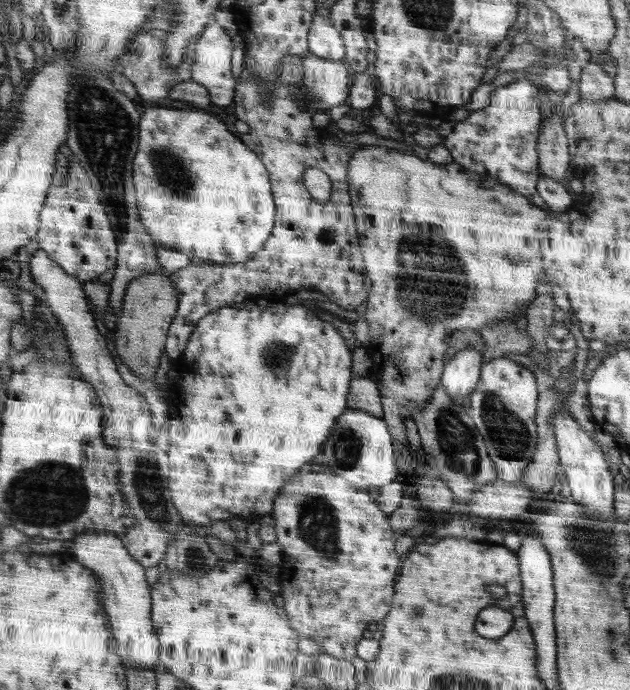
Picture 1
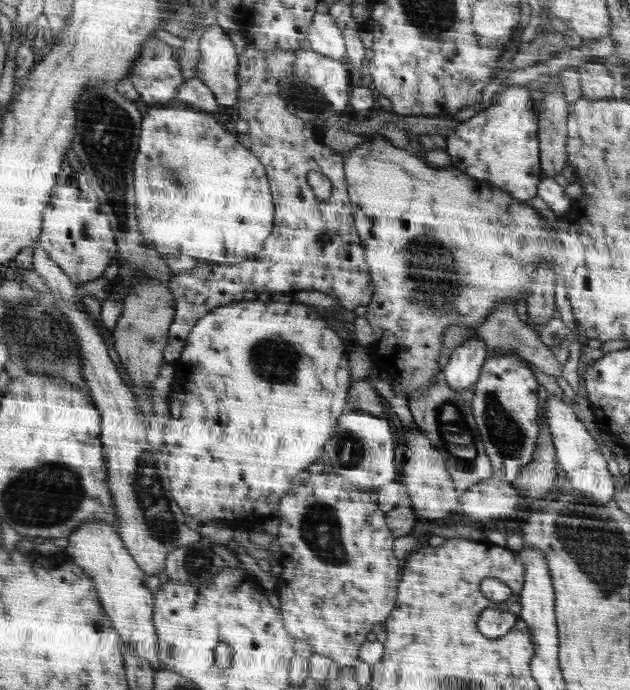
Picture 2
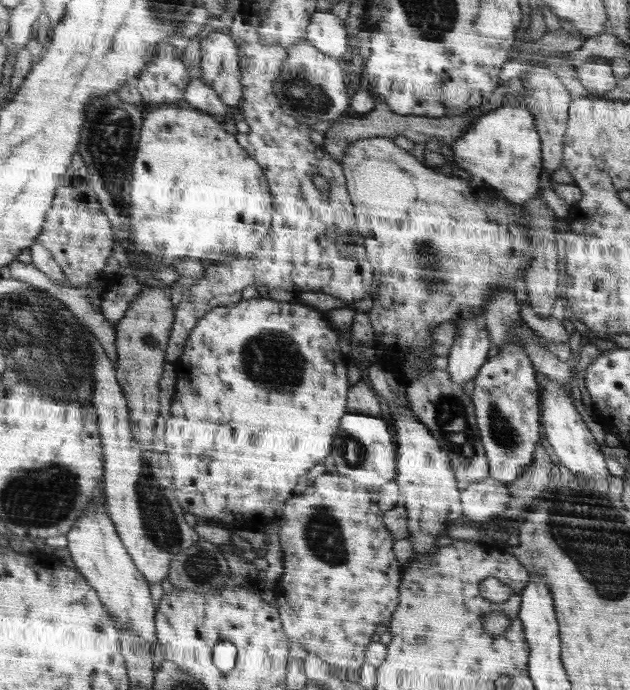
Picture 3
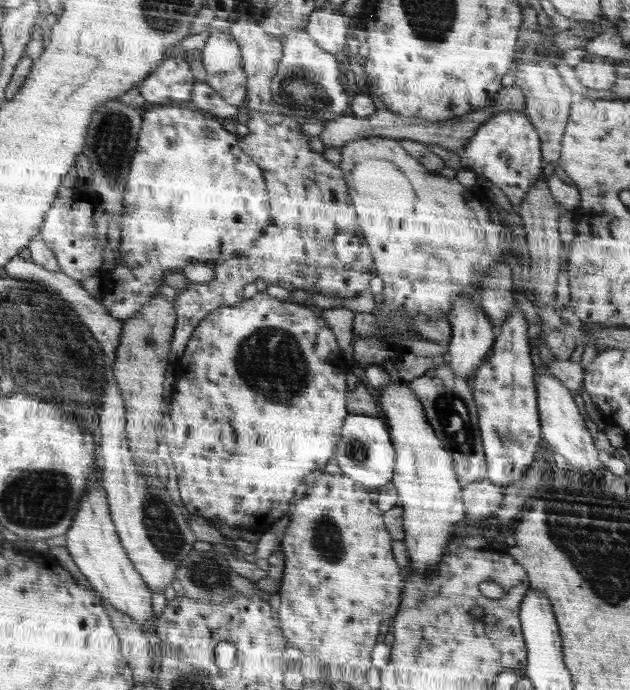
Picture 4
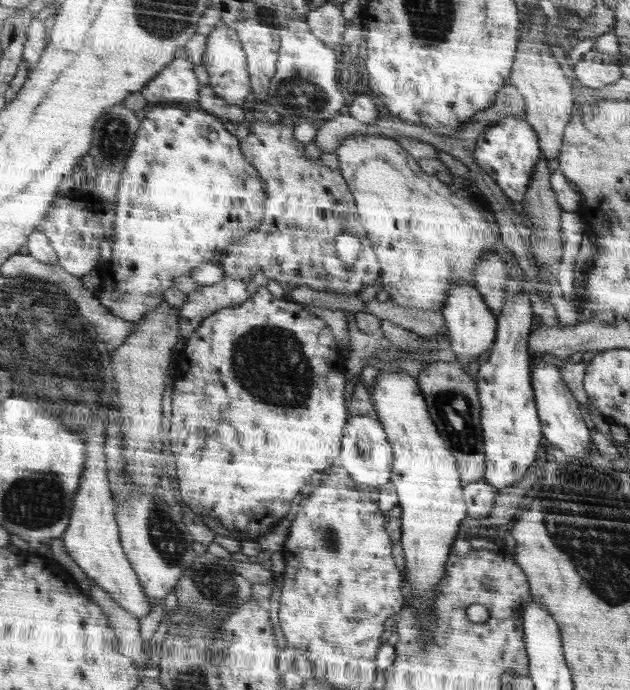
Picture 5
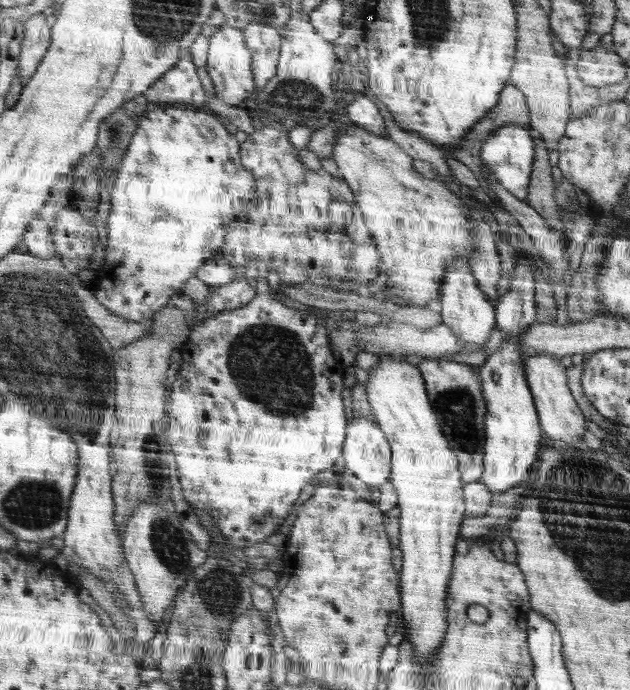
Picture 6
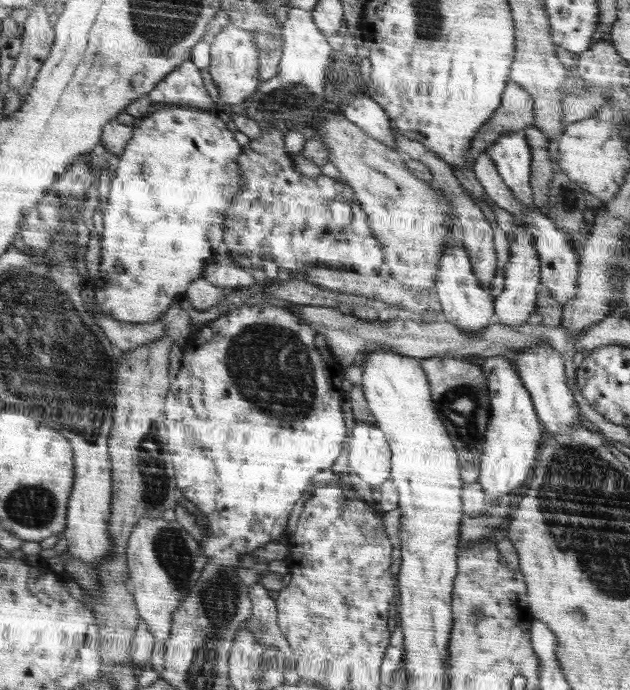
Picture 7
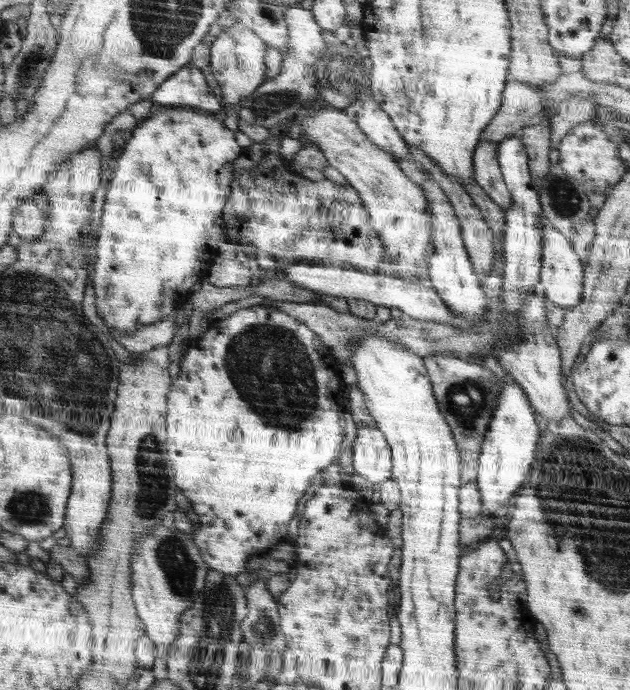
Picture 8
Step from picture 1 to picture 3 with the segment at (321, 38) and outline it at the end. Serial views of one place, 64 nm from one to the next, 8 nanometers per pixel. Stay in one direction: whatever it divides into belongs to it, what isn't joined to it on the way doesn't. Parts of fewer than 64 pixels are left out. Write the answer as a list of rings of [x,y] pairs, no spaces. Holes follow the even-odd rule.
[[[331,12],[315,13],[306,36],[322,54],[338,58],[346,52],[346,32],[342,28],[342,20]]]

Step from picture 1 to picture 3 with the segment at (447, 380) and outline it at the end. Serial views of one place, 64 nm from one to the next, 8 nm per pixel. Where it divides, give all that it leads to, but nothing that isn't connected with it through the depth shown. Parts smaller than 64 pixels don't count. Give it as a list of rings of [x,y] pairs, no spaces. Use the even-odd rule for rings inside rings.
[[[462,316],[455,324],[458,324],[458,338],[454,340],[447,356],[447,370],[453,382],[464,387],[466,382],[477,378],[482,364],[485,364],[490,338],[481,317],[464,320]]]

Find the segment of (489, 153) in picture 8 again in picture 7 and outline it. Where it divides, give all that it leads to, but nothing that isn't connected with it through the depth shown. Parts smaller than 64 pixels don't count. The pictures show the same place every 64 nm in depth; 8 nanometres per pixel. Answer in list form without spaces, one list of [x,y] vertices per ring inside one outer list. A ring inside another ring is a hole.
[[[482,150],[480,156],[476,156],[476,162],[474,162],[471,169],[475,172],[478,182],[482,184],[488,197],[498,207],[511,213],[515,219],[520,219],[524,228],[532,234],[534,248],[542,258],[542,283],[540,284],[546,286],[551,292],[550,296],[552,295],[561,304],[572,299],[576,289],[578,289],[578,269],[580,269],[581,262],[578,255],[574,254],[574,250],[572,250],[572,246],[570,246],[570,242],[566,238],[566,233],[558,230],[552,224],[552,220],[546,218],[547,215],[536,208],[530,209],[530,207],[526,207],[512,194],[511,190],[504,184],[498,170],[496,170],[494,162],[488,158],[486,150]]]

